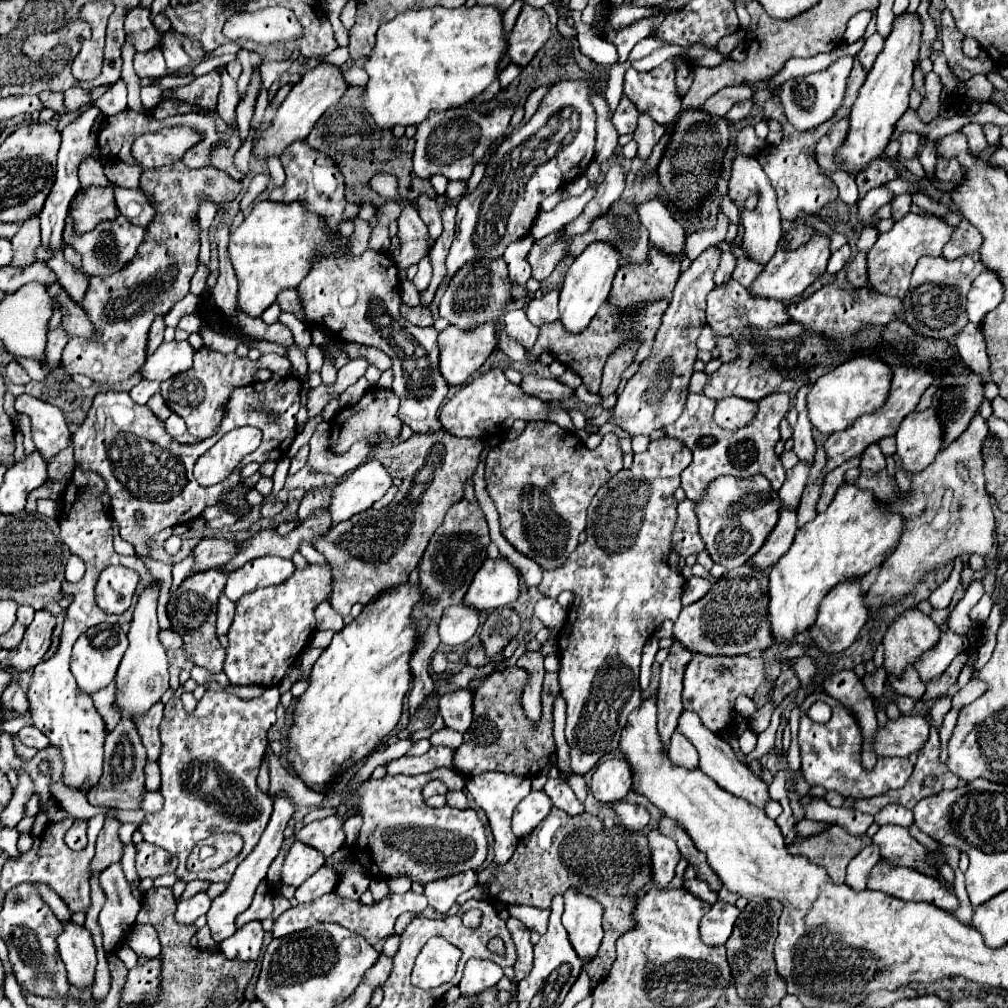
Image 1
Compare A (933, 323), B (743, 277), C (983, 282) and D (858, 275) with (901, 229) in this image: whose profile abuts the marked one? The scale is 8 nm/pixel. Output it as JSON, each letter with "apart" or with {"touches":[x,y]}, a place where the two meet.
{"A":{"touches":[913,269]},"B":"apart","C":"apart","D":{"touches":[867,269]}}

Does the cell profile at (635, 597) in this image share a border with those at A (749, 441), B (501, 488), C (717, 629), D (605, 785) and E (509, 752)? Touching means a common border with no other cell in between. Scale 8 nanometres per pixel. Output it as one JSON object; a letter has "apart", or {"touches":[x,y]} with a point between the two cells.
{"A":{"touches":[688,449]},"B":{"touches":[595,495]},"C":{"touches":[679,614]},"D":{"touches":[601,759]},"E":{"touches":[558,683]}}

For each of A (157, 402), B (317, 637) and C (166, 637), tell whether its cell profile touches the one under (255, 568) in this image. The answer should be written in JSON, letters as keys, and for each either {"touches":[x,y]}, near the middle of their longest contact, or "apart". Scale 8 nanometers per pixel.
{"A":"apart","B":"apart","C":"apart"}

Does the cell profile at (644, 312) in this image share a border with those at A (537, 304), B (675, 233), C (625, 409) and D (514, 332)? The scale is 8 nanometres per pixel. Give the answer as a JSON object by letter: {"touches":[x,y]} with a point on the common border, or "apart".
{"A":{"touches":[548,322]},"B":"apart","C":{"touches":[660,319]},"D":{"touches":[535,341]}}

